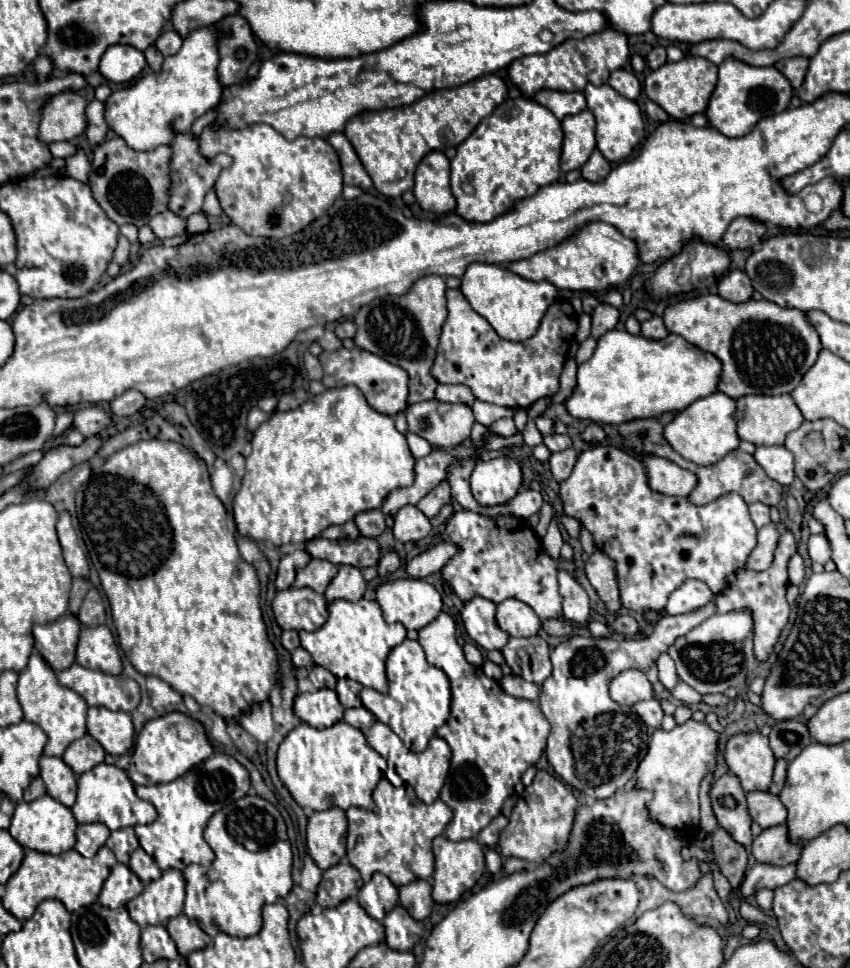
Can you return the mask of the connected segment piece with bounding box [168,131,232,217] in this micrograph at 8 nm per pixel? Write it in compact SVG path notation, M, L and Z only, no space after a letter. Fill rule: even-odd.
M174 133L174 139L170 143L172 149L172 157L170 157L170 193L168 193L168 207L180 215L180 217L190 217L192 213L198 213L202 209L202 201L204 195L212 189L212 185L216 183L216 177L220 175L220 169L226 169L228 165L232 165L232 159L228 155L220 155L214 157L212 161L208 161L206 157L200 157L200 145L198 145L198 137L192 133Z

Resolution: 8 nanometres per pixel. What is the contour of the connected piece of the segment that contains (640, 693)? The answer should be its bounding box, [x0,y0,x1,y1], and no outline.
[610,669,652,705]

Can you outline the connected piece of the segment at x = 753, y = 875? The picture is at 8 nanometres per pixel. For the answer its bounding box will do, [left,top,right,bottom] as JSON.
[740,863,796,899]

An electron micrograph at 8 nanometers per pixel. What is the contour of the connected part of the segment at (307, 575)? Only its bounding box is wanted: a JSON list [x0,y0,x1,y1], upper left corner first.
[294,559,338,593]

